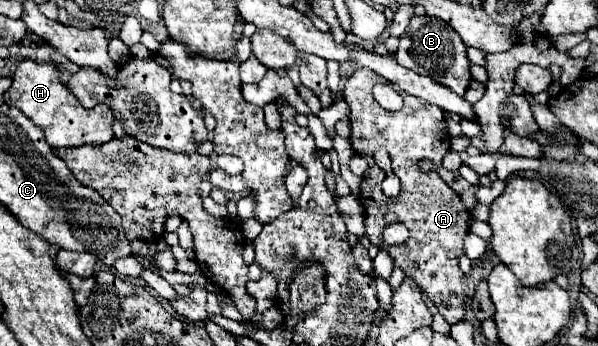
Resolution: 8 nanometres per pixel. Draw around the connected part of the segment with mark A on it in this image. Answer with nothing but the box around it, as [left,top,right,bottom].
[344,68,472,324]

